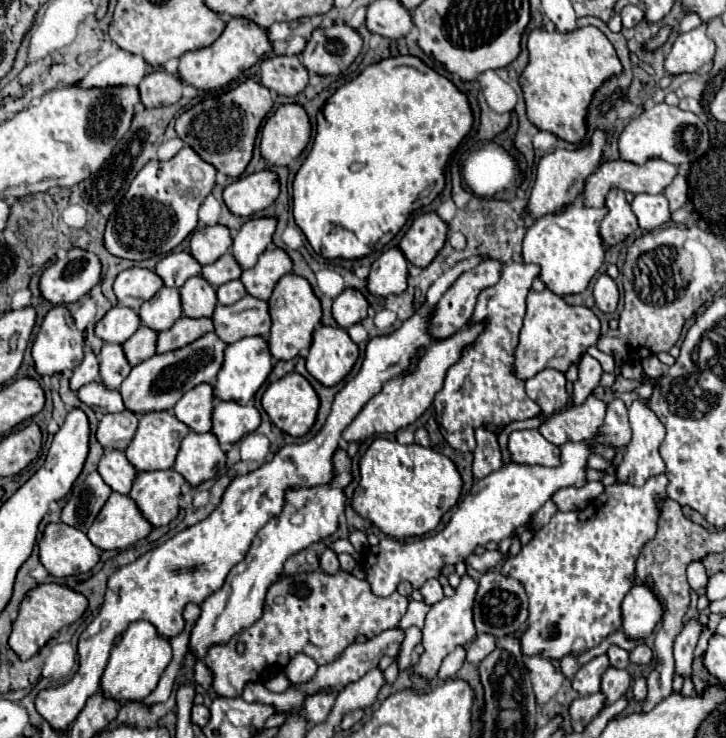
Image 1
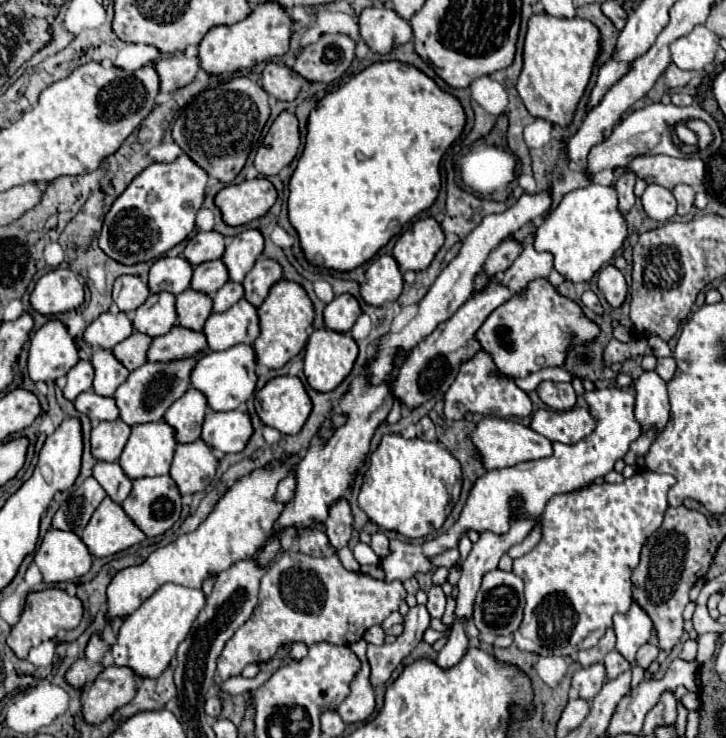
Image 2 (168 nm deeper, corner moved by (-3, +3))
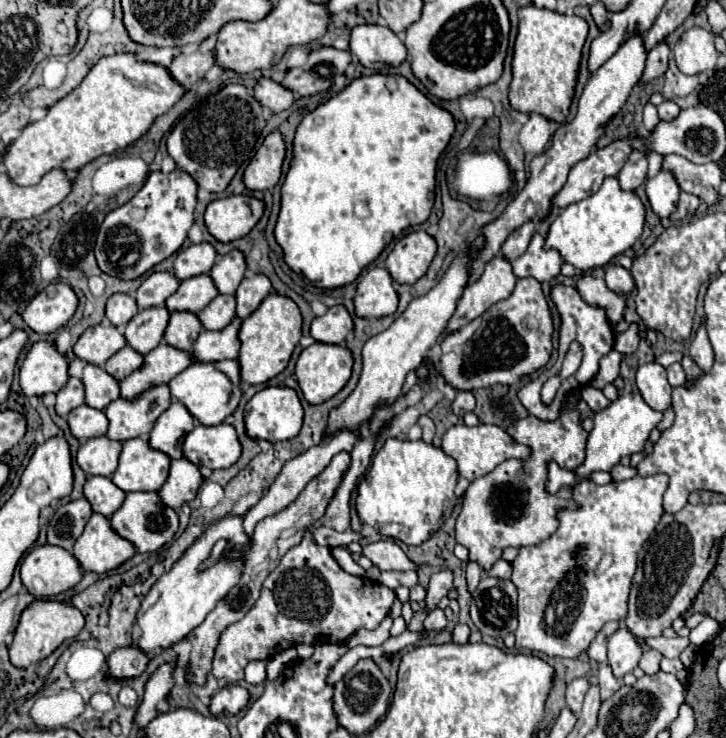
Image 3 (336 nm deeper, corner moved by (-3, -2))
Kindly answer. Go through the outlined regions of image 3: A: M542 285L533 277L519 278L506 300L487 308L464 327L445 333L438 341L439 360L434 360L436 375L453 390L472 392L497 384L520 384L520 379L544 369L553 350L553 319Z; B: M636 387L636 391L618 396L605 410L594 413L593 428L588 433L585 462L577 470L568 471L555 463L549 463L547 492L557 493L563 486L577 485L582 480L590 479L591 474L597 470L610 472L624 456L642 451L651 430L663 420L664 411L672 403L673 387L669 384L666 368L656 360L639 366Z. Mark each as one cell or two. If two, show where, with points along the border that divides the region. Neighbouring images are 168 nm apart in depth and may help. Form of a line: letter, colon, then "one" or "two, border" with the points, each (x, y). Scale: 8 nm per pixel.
A: one
B: two, border (636, 390), (647, 404), (663, 412)

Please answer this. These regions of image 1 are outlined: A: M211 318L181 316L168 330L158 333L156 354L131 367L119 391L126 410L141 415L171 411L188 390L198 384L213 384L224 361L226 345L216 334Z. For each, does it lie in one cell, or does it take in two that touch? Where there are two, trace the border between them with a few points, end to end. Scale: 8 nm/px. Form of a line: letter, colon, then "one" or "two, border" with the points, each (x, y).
A: two, border (212, 331), (208, 331), (178, 349), (156, 353)

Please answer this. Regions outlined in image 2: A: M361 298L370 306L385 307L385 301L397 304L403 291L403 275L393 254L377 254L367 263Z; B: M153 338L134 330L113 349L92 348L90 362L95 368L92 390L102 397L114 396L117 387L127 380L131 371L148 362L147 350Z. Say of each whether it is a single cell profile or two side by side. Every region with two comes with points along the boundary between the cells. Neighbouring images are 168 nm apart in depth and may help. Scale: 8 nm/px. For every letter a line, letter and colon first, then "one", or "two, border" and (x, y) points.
A: one
B: two, border (112, 350), (112, 354), (130, 371)

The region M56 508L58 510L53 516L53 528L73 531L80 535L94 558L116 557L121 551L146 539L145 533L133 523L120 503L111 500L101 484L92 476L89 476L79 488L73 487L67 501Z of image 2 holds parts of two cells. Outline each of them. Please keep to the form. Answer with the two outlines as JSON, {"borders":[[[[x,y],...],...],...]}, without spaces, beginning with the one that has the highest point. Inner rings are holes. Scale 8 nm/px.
{"borders":[[[[89,476],[79,488],[73,487],[67,501],[56,507],[58,510],[53,516],[53,528],[80,535],[95,509],[107,496],[97,479]]],[[[108,496],[95,509],[95,513],[80,536],[94,558],[116,557],[121,551],[140,544],[146,539],[145,533],[133,523],[120,503],[115,503]]]]}

